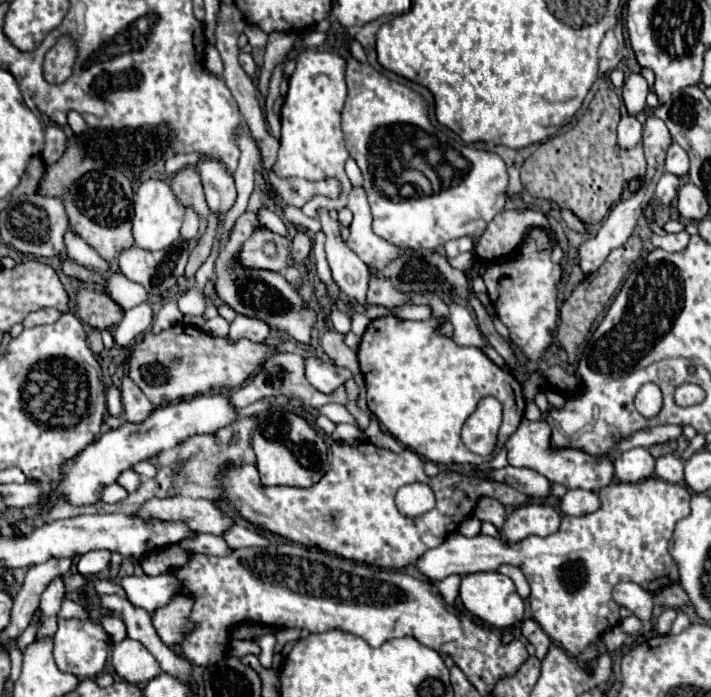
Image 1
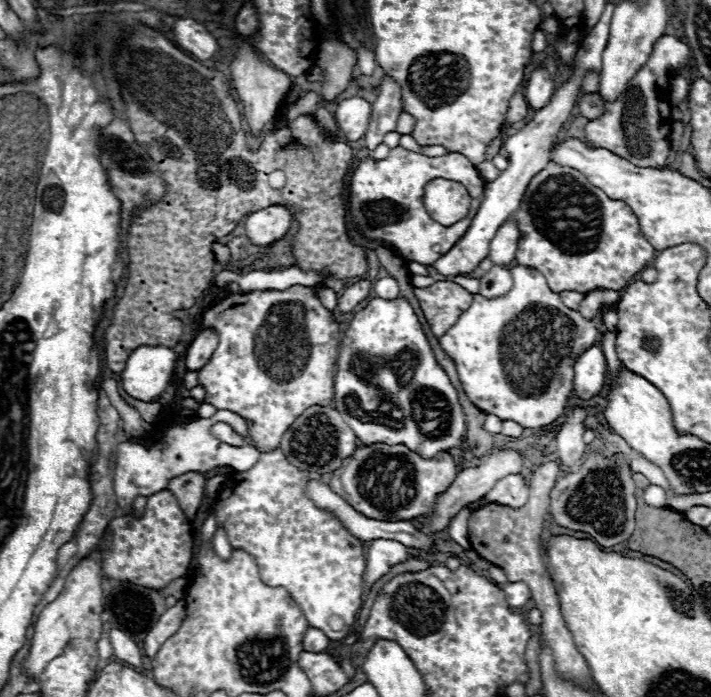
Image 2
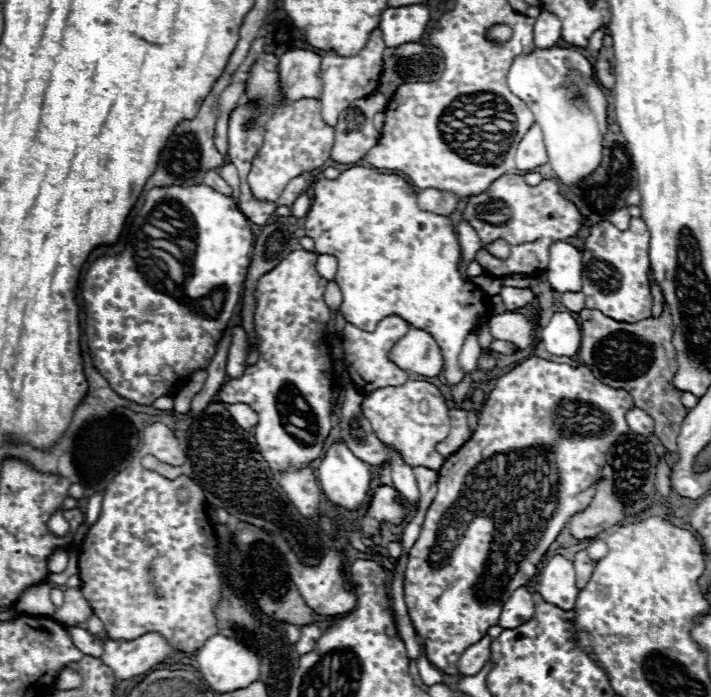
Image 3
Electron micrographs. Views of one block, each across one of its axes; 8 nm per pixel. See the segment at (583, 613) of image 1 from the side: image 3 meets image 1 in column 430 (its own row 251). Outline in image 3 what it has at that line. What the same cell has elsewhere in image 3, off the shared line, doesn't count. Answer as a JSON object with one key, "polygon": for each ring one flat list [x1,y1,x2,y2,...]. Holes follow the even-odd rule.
{"polygon":[[554,242,550,246,548,282,556,292,582,290,582,252,568,242]]}

